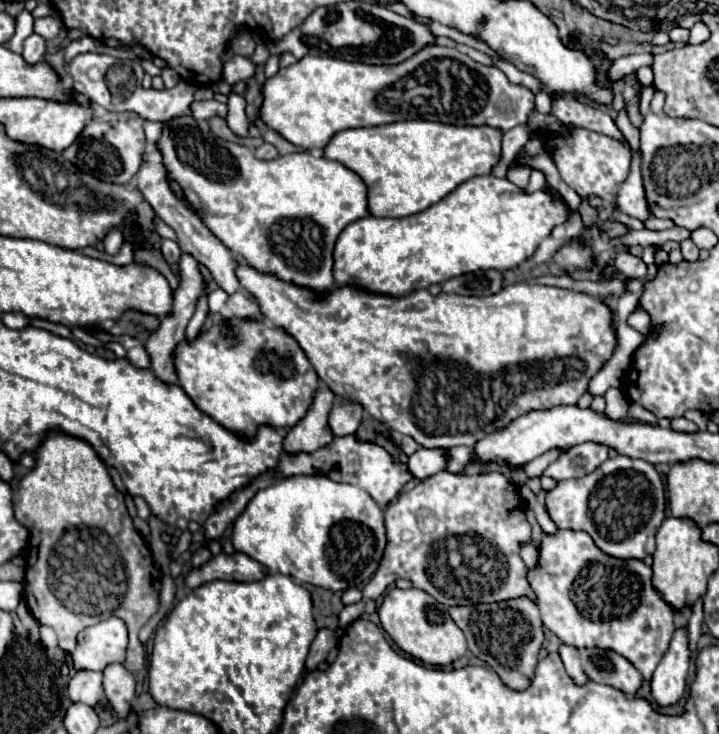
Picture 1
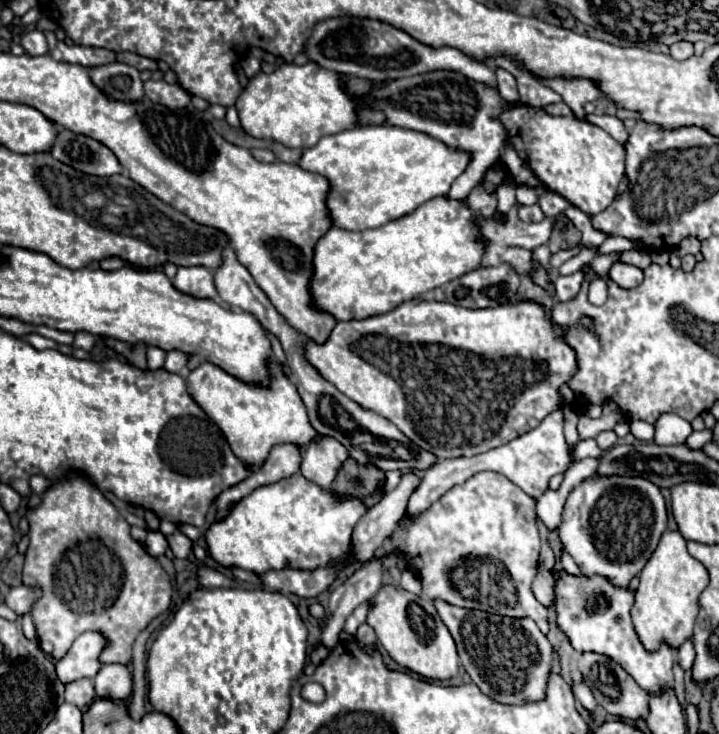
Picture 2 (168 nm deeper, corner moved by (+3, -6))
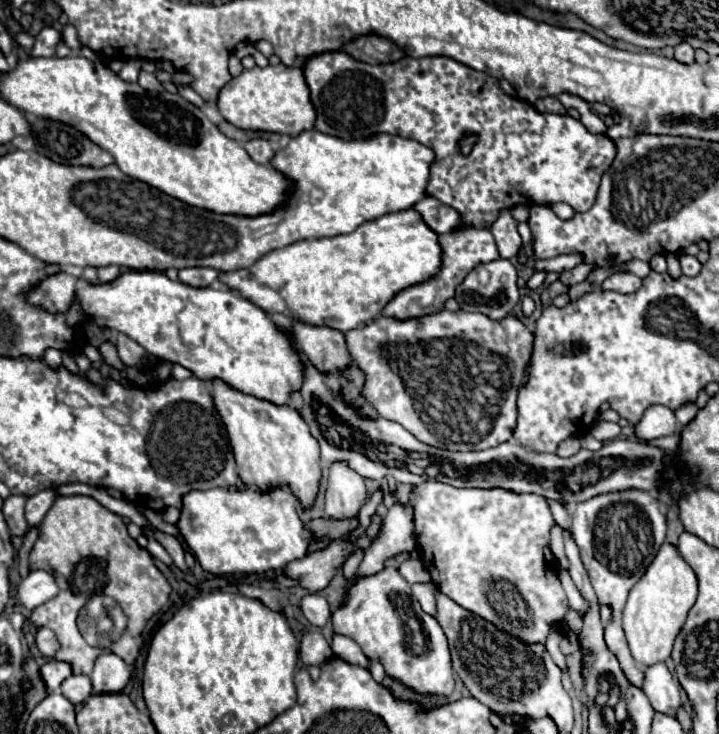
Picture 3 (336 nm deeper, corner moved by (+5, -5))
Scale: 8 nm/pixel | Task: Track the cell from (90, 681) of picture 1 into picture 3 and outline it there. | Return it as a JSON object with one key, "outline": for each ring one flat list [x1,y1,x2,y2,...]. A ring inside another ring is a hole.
{"outline":[[70,675,68,679,64,679,62,683,62,695,74,703,80,705,84,703,90,695,92,695,92,683,88,675]]}

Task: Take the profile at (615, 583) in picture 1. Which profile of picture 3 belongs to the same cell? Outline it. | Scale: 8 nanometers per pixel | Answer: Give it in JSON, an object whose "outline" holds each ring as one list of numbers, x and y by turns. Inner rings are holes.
{"outline":[[664,663,646,667,642,691,650,699,654,711,676,717,680,707,680,685,676,679,672,679,672,673]]}

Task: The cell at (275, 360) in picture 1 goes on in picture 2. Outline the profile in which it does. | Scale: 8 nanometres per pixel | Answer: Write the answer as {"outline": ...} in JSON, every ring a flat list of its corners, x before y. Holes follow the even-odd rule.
{"outline":[[202,360,194,370,188,372,186,378,186,386,194,402,214,420,214,424,218,424,232,452,252,468,258,468,264,462,274,444,294,442,306,450,308,442,316,436,316,430,308,420,306,406,298,396,298,388,286,376,284,366,268,360,268,376,268,386,246,384,236,376,224,372,220,366]]}

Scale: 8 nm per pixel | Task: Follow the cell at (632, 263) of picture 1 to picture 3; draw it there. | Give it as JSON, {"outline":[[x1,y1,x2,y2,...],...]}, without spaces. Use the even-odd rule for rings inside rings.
{"outline":[[614,273,604,283,604,291,618,291,618,293,634,293,642,285,642,279,638,279,632,273]]}

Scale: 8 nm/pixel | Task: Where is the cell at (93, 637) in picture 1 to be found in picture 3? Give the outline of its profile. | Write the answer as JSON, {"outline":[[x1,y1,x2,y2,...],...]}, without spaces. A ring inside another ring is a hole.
{"outline":[[48,659,44,665,40,665,40,675,44,681,44,687,48,693,58,693,60,691,60,683,72,675,72,669,68,663,64,661,56,661,56,659]]}

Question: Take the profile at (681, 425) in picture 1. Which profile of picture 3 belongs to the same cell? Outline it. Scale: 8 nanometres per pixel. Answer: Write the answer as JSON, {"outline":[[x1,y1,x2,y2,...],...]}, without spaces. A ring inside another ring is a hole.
{"outline":[[652,405,648,407,648,411,644,411,640,423,634,425,634,435,640,441,648,441,656,437,668,437,676,433,676,429,678,429,678,421,672,409,664,405]]}

